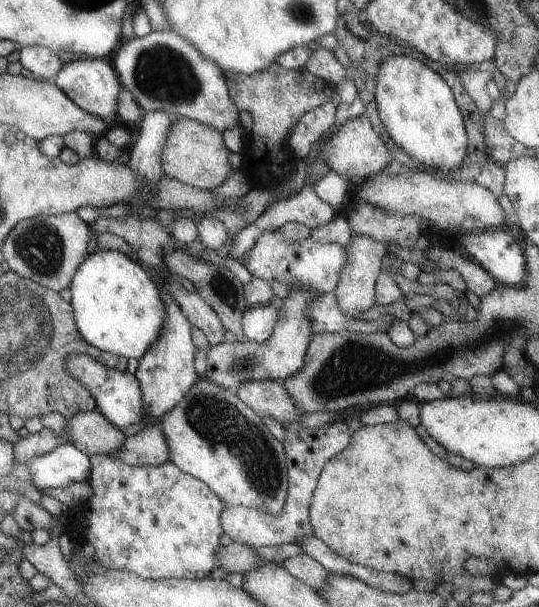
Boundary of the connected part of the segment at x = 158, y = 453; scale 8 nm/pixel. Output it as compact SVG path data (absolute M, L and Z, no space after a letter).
M142 423L138 432L124 438L124 444L108 456L128 466L159 465L168 461L168 447L160 423Z

